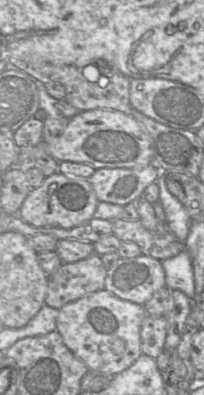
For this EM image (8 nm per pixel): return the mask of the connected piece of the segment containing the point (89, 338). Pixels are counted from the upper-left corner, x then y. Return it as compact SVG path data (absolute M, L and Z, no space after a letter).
M103 289L59 309L56 331L90 371L116 375L129 368L142 355L140 330L146 316L143 305L122 300Z

